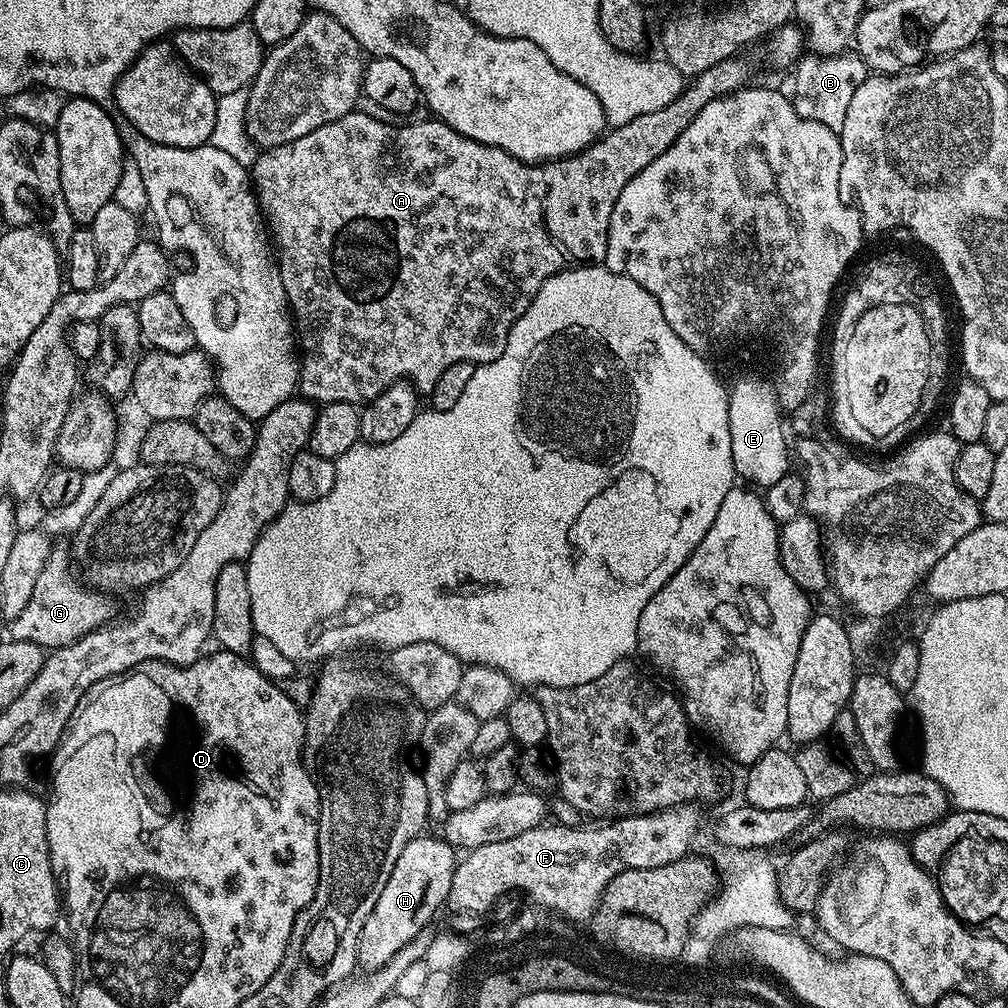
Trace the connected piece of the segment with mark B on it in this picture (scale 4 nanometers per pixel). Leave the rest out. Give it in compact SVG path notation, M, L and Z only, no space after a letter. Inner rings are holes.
M854 52L826 57L807 55L795 65L795 72L794 94L791 99L795 112L802 118L822 122L824 126L836 131L840 130L842 122L846 120L847 107L854 98L854 92L870 74L864 60Z

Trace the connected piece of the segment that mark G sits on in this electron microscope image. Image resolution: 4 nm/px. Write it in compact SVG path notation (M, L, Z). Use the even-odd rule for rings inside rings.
M53 547L42 574L38 574L38 582L34 582L34 594L30 594L30 602L26 602L26 610L22 610L18 618L10 621L11 639L34 642L45 650L55 650L78 642L86 634L105 627L109 622L117 619L116 604L111 600L113 597L103 591L85 586L78 576L76 581L71 567L73 568L69 549Z

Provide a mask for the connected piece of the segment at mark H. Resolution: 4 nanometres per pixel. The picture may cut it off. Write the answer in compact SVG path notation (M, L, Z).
M421 834L406 842L406 850L402 850L402 854L398 854L398 862L394 862L394 870L386 881L386 887L382 894L378 894L378 902L374 902L374 910L366 918L366 926L362 926L362 934L358 938L356 958L361 969L371 970L390 962L390 958L394 958L394 954L398 954L398 950L402 950L402 946L414 938L414 934L433 923L432 915L445 907L450 894L450 882L454 882L458 852L439 835L428 835Z

